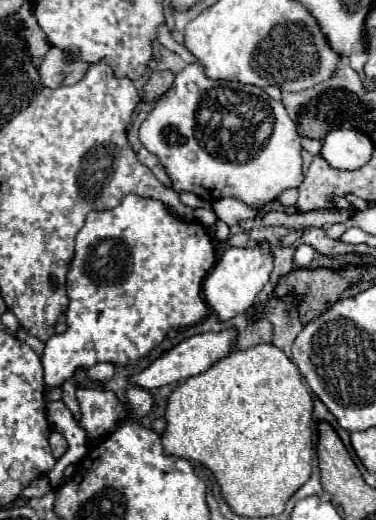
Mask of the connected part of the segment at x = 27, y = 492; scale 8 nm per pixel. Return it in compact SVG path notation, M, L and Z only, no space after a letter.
M39 477L39 479L33 481L29 487L23 489L21 497L25 497L25 499L31 499L31 497L43 497L47 491L51 491L49 479L47 479L47 477Z

